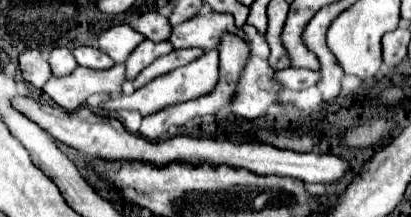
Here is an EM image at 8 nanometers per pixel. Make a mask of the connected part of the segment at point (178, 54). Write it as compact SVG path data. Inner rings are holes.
M181 48L181 50L173 50L173 52L169 52L169 54L161 56L161 58L157 58L143 72L139 72L139 76L133 80L135 90L141 88L141 86L145 86L147 82L155 80L157 76L163 76L163 74L175 70L175 68L181 68L181 66L197 60L203 52L205 50L201 50L201 48Z

